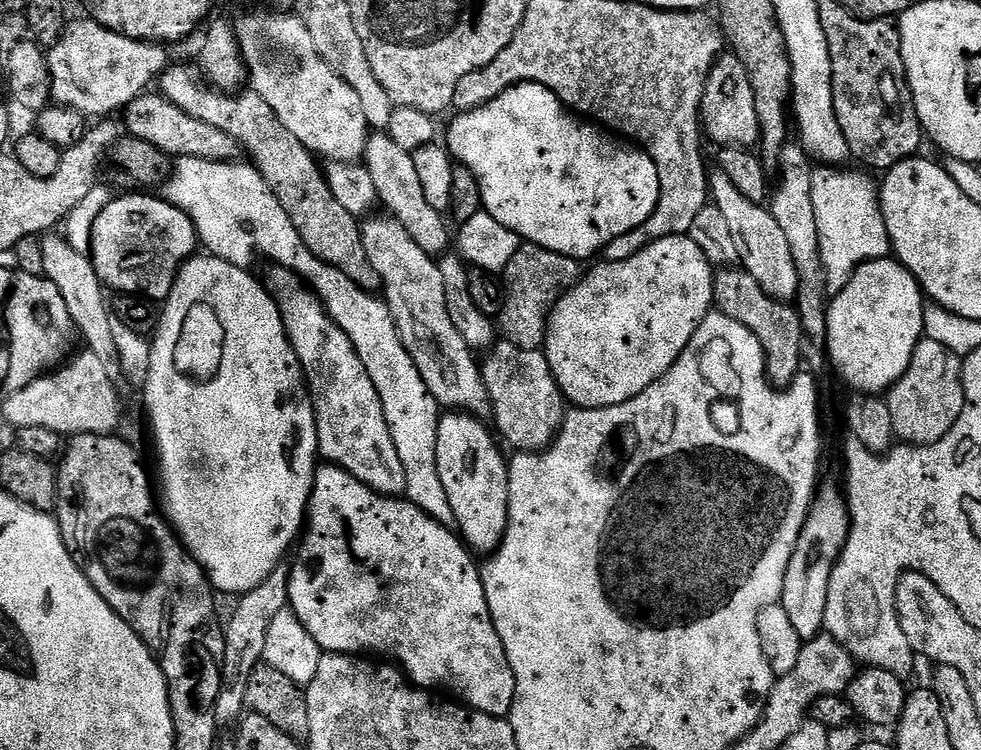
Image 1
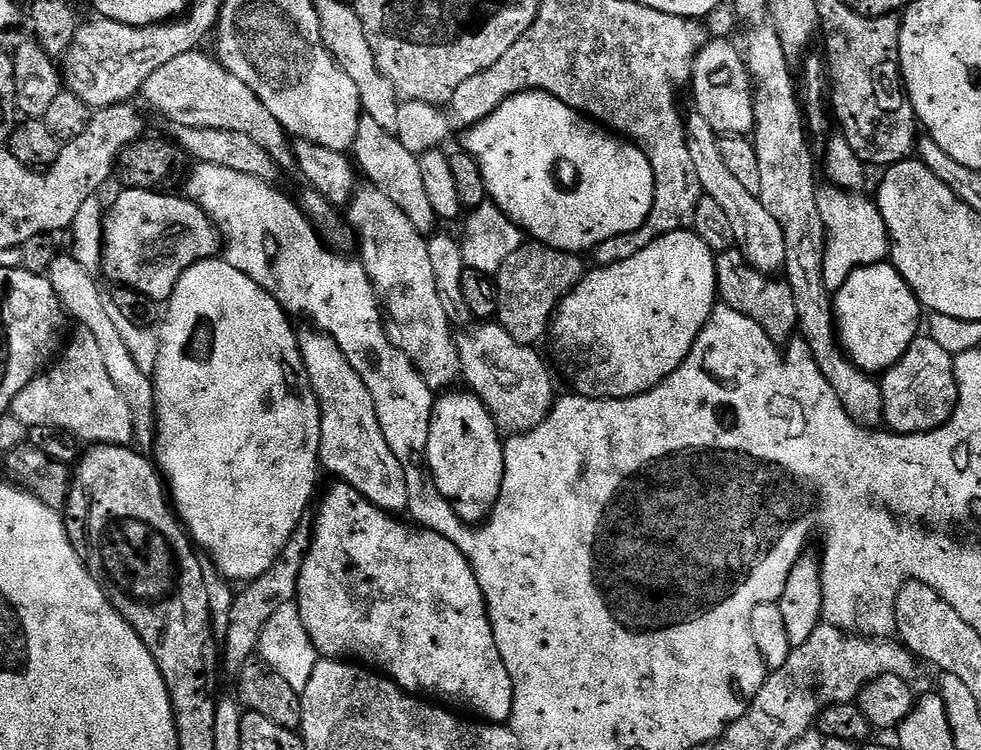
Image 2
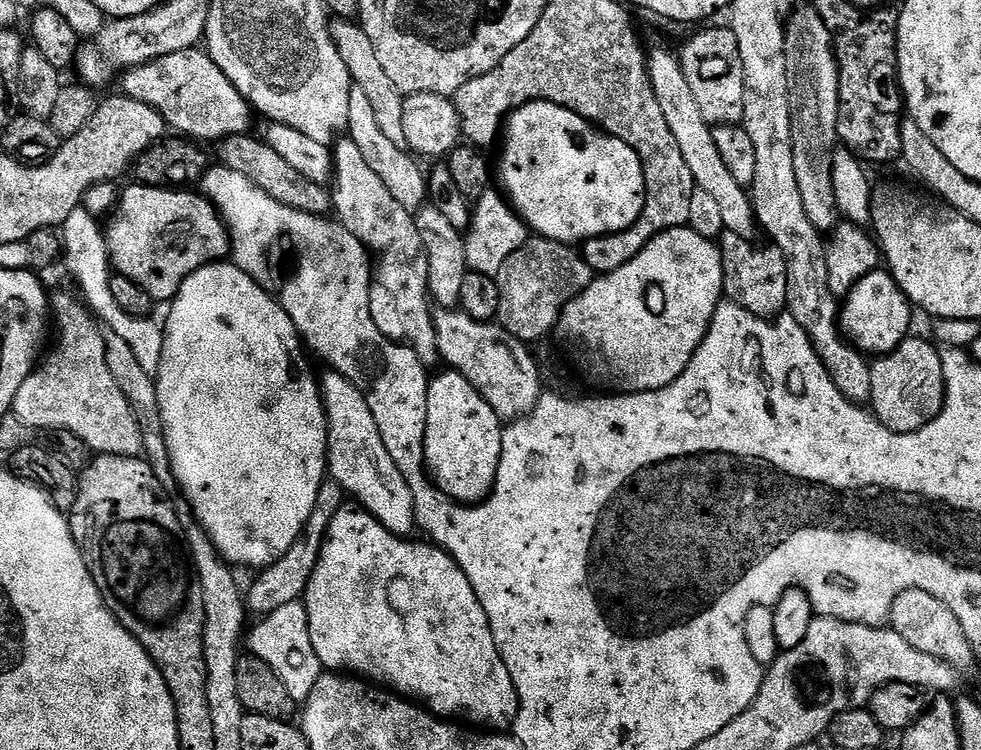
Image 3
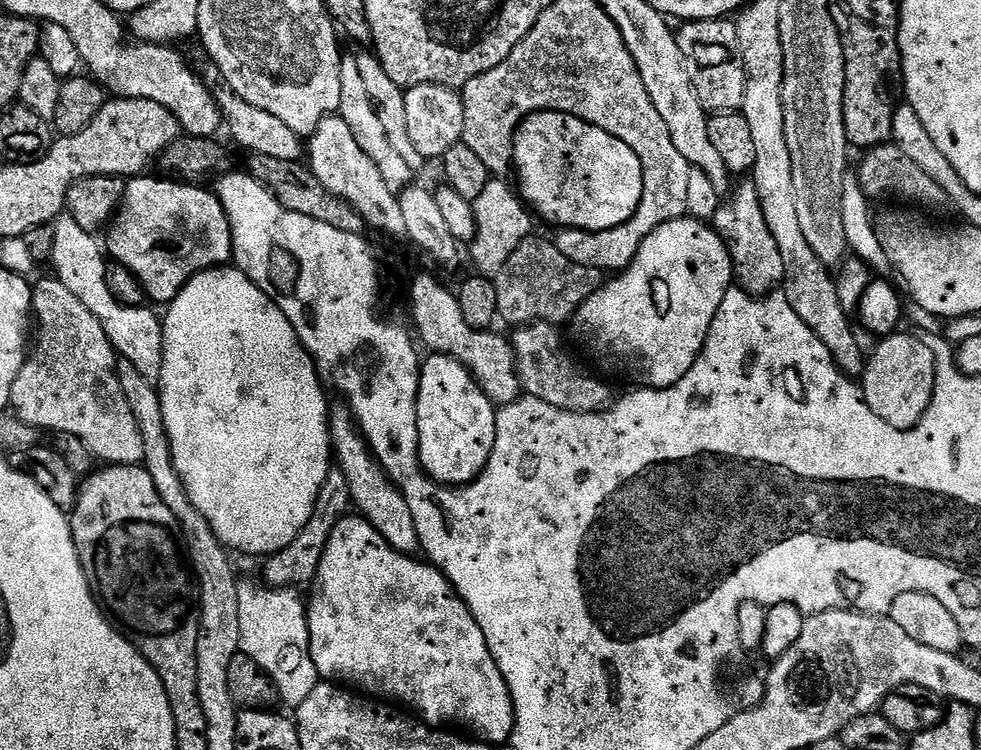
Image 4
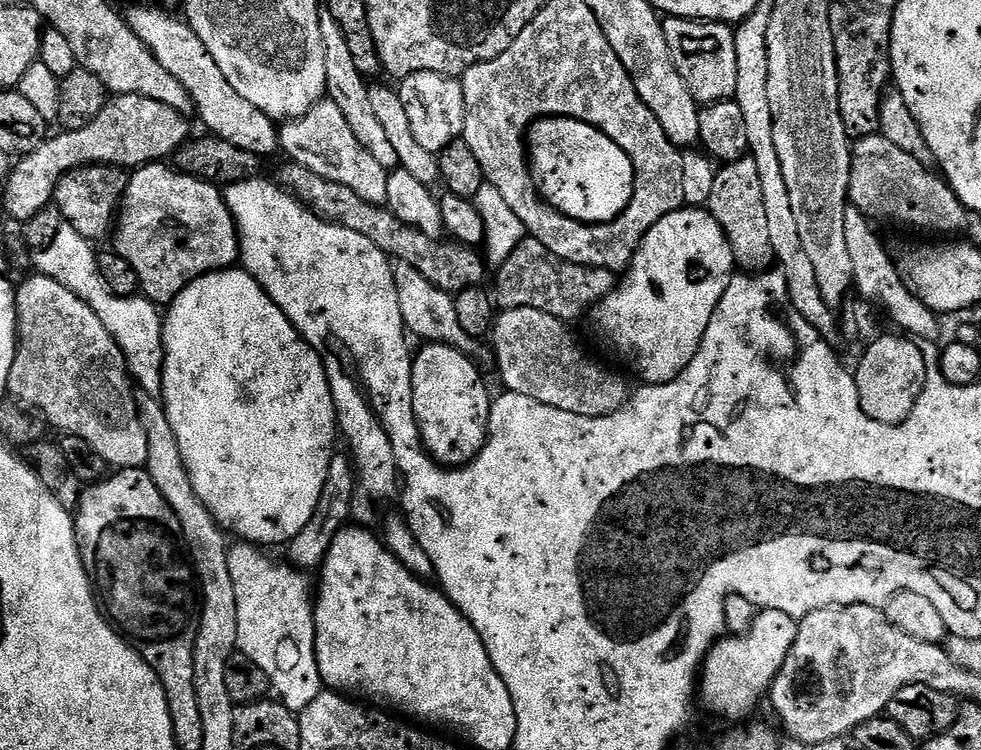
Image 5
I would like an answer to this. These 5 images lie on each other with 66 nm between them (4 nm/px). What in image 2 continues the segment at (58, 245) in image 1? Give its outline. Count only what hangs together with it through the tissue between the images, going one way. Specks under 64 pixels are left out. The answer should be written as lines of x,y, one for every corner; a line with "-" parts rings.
71,254
57,255
46,275
54,286
61,308
71,319
73,316
80,323
79,327
83,331
94,334
98,341
106,371
110,373
110,379
122,394
122,399
130,410
130,418
134,418
135,447
140,450
148,450
148,447
151,449
156,442
156,386
153,377
142,374
141,368
134,363
122,334
118,334
117,328
114,327
113,313
106,303
105,295
103,298
100,294
95,280
97,277
87,272

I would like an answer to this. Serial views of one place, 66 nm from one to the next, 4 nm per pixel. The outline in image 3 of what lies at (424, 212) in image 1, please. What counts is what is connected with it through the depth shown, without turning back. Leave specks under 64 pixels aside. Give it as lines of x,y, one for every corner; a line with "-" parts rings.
355,86
350,90
350,118
346,136
347,139
354,142
354,146
358,146
358,150
362,150
362,158
366,158
370,170
374,170
374,174
378,174
378,178
382,178
386,190
390,190
390,194
399,204
410,210
425,207
428,194
425,169
422,170
416,165
418,160
413,153
394,146
394,142
390,142
390,138
386,138
386,133
378,127
370,98
366,98
365,92

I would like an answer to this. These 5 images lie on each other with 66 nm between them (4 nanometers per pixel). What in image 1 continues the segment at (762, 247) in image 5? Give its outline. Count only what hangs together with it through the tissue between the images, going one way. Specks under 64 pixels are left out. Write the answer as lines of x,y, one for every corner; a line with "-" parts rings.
724,266
712,277
712,302
715,311
742,322
758,338
764,351
768,379
777,389
784,390
801,375
800,351
806,345
800,315
791,303
776,300
748,272
740,266

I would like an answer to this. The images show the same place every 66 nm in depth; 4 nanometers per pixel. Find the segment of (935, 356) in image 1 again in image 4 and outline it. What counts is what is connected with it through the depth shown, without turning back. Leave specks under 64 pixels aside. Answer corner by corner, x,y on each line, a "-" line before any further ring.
897,330
879,341
876,349
871,349
864,365
862,387
864,401
886,426
894,426
905,432
924,417
932,401
936,385
936,359
919,336
911,336
905,330

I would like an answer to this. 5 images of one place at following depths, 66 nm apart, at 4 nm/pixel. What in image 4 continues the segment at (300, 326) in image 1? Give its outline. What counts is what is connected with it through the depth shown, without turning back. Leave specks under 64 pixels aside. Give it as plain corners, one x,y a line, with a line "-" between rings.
339,403
331,405
328,431
332,433
335,463
342,470
342,474
346,474
353,505
358,509
359,515
368,520
370,526
374,526
374,530
378,530
378,534
382,534
382,538
390,542
390,546
394,546
394,550
407,556
416,556
421,551
421,546
418,530
414,526
414,514
410,514
408,500
399,487
393,484
384,467
377,462
376,455
360,432
360,426
356,423
352,409
347,403

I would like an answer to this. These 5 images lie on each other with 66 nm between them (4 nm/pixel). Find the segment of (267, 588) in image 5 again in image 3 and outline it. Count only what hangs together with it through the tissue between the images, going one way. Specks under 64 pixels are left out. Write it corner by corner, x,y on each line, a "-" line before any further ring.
293,602
278,606
268,616
257,619
255,623
246,636
247,647
248,644
252,647
249,648
251,655
262,658
262,662
266,662
266,666
270,666
274,674
278,674
282,686
290,690
290,698
298,702
307,700
310,690
314,690
318,678
322,675
322,669
310,642
310,626
303,603

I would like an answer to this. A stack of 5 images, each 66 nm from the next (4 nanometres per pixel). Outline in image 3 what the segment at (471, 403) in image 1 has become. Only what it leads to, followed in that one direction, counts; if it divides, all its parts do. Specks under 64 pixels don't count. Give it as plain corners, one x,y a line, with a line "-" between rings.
340,139
334,144
334,179
330,184
332,207
335,219
347,232
359,238
374,257
374,283
370,294
370,310
374,322
382,335
412,348
425,366
439,365
441,358
439,350
436,349
436,327
432,321
434,312
433,309
428,309
428,255
422,246
422,238
418,238
416,217
409,208
393,198
390,190
386,190
382,178
378,178
378,174
370,170
366,158
362,158
362,150
358,150
352,140

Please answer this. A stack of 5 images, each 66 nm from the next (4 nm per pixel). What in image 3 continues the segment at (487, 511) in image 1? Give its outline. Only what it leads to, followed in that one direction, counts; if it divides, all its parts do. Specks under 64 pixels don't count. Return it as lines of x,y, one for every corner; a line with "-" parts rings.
443,370
433,375
428,382
426,394
426,414
424,415
424,462
427,475
433,484
445,492
449,500
457,501
465,506
475,506
488,499
489,492
496,484
496,475
502,454
502,438
505,425
498,414
474,390
474,386
462,374
451,370

